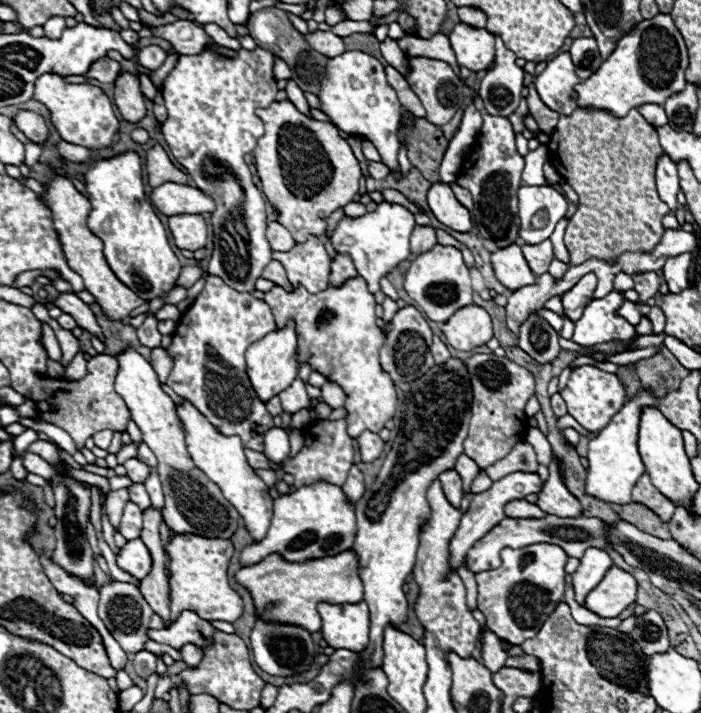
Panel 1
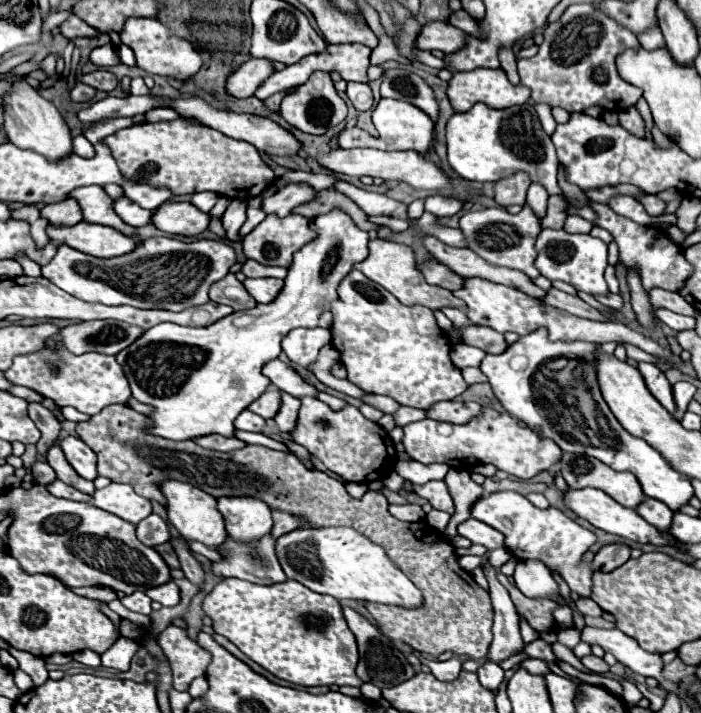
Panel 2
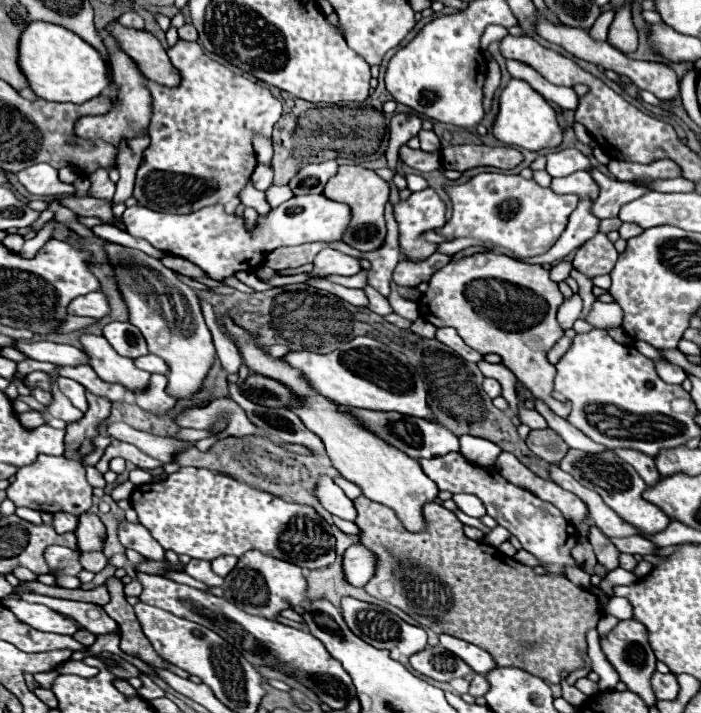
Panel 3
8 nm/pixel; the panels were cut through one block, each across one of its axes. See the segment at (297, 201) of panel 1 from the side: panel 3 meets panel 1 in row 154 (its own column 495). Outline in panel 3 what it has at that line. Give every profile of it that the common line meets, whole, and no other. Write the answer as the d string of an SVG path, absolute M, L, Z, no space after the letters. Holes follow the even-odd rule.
M482 252L448 262L434 272L418 306L426 322L436 328L454 328L458 336L480 354L498 354L502 364L534 396L540 396L552 412L566 418L571 404L556 402L550 396L556 368L546 360L546 352L564 336L556 320L562 300L558 284L550 280L546 268L518 262L504 254Z

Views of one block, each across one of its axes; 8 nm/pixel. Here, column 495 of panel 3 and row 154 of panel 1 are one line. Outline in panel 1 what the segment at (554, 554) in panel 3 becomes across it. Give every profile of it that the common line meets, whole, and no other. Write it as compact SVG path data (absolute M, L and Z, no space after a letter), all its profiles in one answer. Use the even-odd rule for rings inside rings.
M490 114L482 116L480 134L472 146L472 152L464 158L456 184L466 188L474 200L474 218L478 234L484 240L492 240L498 248L510 246L518 238L518 202L516 190L522 184L524 158L516 150L512 124L508 118L496 118Z

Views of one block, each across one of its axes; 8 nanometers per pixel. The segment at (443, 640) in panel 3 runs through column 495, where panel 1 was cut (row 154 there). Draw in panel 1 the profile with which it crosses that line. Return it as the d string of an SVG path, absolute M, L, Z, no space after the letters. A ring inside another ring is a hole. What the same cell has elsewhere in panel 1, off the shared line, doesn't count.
M662 154L658 158L658 164L656 164L656 186L658 186L660 200L664 204L668 204L668 208L674 212L678 208L676 194L680 192L680 186L678 186L676 162L668 154Z

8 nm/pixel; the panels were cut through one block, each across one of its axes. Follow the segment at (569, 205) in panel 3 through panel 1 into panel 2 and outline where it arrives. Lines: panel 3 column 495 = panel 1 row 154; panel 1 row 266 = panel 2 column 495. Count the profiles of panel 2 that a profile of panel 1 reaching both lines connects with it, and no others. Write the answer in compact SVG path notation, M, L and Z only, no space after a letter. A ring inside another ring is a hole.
M524 204L518 214L508 214L504 208L486 208L478 212L466 212L460 218L460 230L464 232L470 244L470 250L474 250L478 256L488 260L490 264L500 264L506 268L520 270L530 278L540 276L540 272L534 266L534 260L536 260L534 242L542 226L528 204Z

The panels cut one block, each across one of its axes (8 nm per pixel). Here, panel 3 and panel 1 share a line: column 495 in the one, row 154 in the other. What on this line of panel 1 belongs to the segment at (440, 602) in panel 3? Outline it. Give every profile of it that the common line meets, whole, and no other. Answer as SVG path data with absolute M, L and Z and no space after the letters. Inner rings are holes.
M574 110L572 116L560 116L556 130L550 134L548 158L562 178L572 186L580 198L580 208L566 226L566 248L570 252L570 264L586 262L588 258L602 258L610 262L622 252L652 252L664 234L662 218L670 212L656 192L656 162L664 152L658 142L656 128L648 124L638 110L630 110L624 118L612 118L610 114L592 110Z

